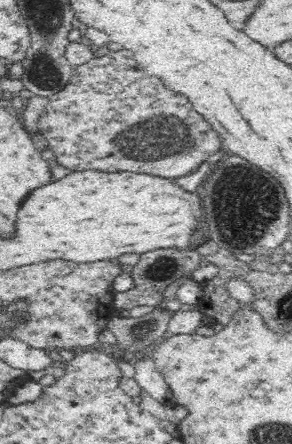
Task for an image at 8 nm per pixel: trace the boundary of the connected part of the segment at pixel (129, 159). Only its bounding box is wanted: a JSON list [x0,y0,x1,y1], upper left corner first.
[37,49,224,179]

